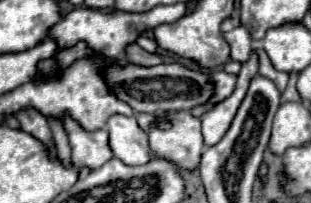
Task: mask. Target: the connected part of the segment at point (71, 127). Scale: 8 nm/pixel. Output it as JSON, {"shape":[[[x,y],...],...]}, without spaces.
{"shape":[[[72,119],[64,121],[64,129],[72,145],[72,163],[78,169],[100,169],[104,161],[110,161],[114,157],[112,149],[108,149],[108,133],[104,129],[88,133]]]}

